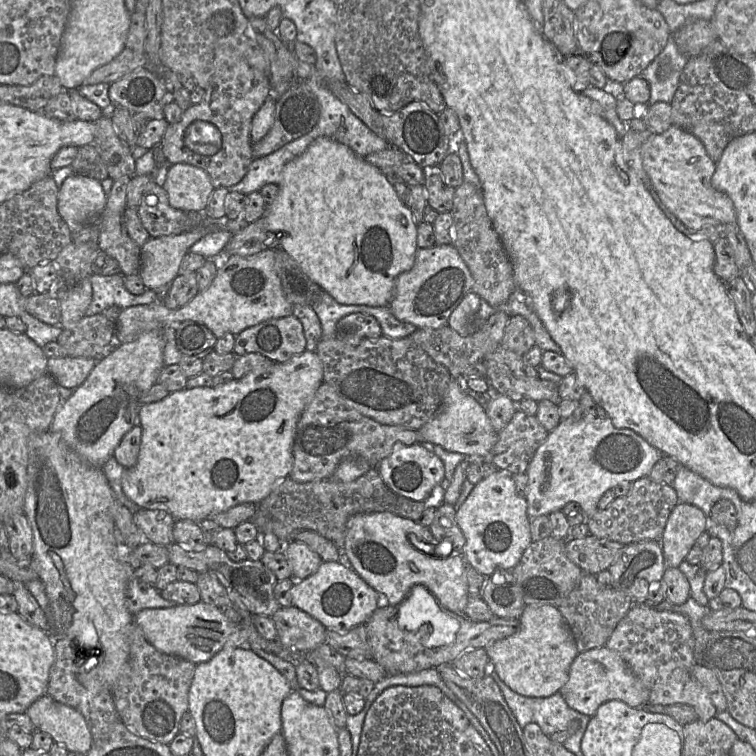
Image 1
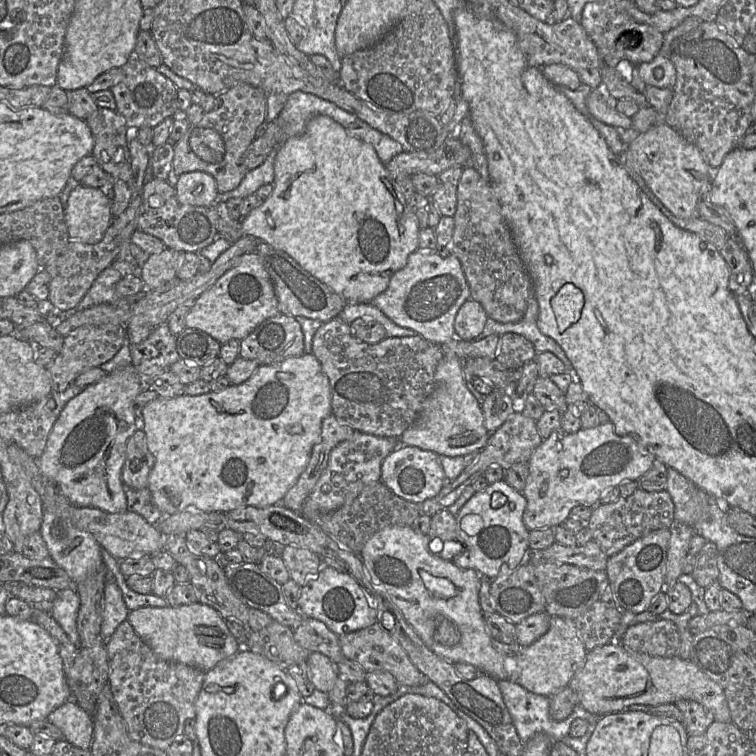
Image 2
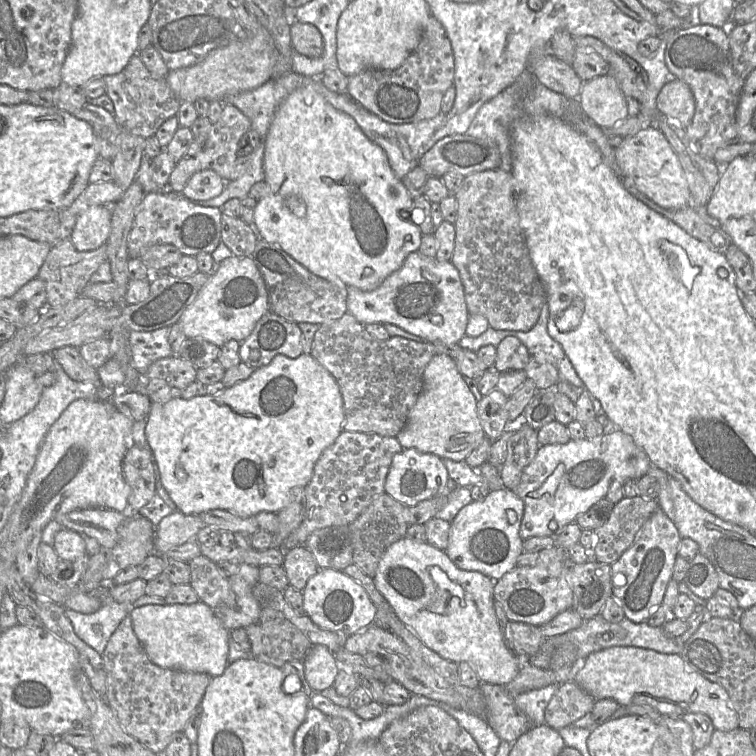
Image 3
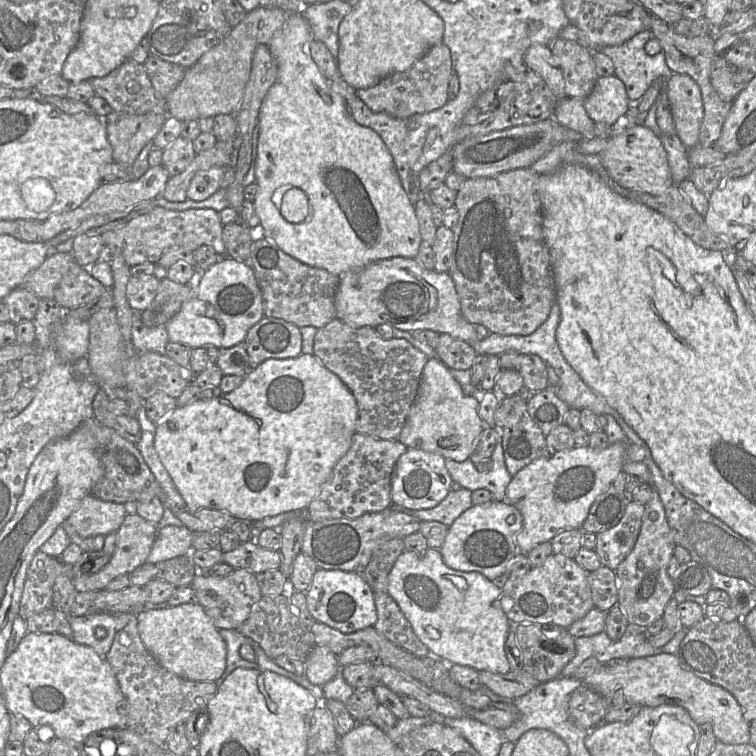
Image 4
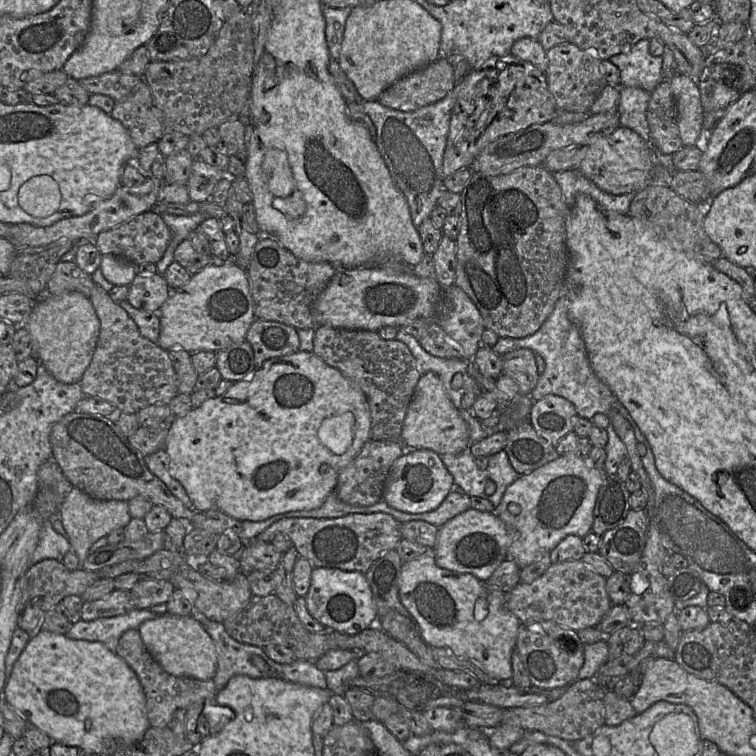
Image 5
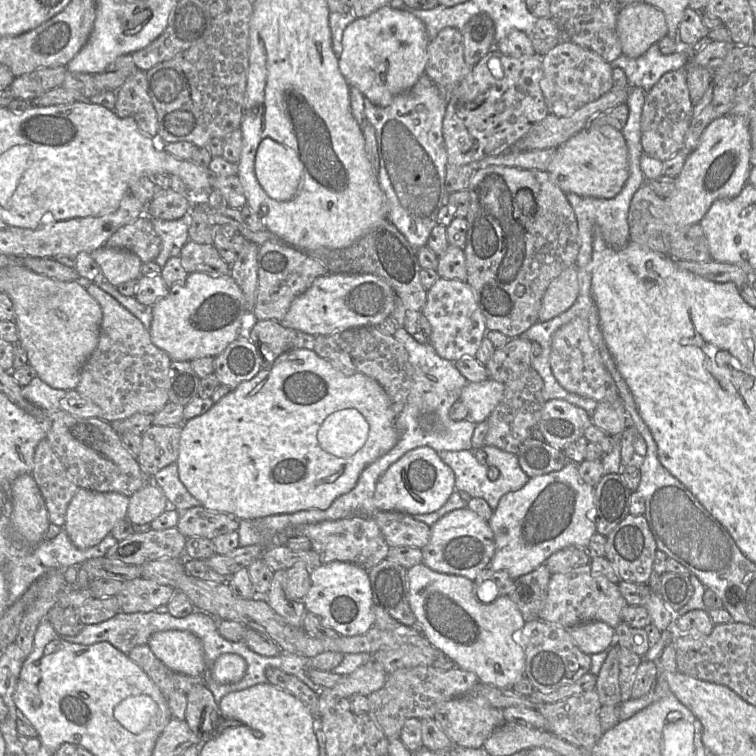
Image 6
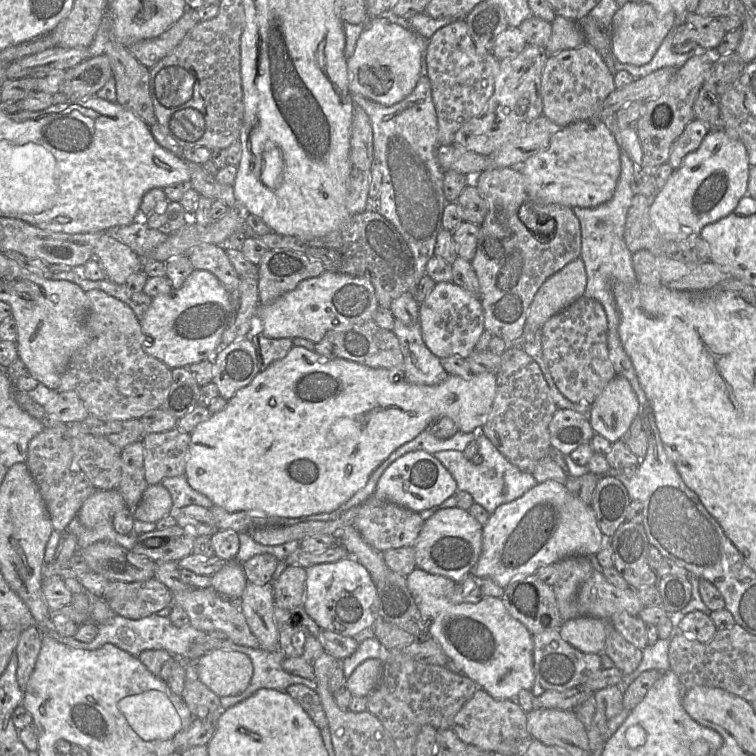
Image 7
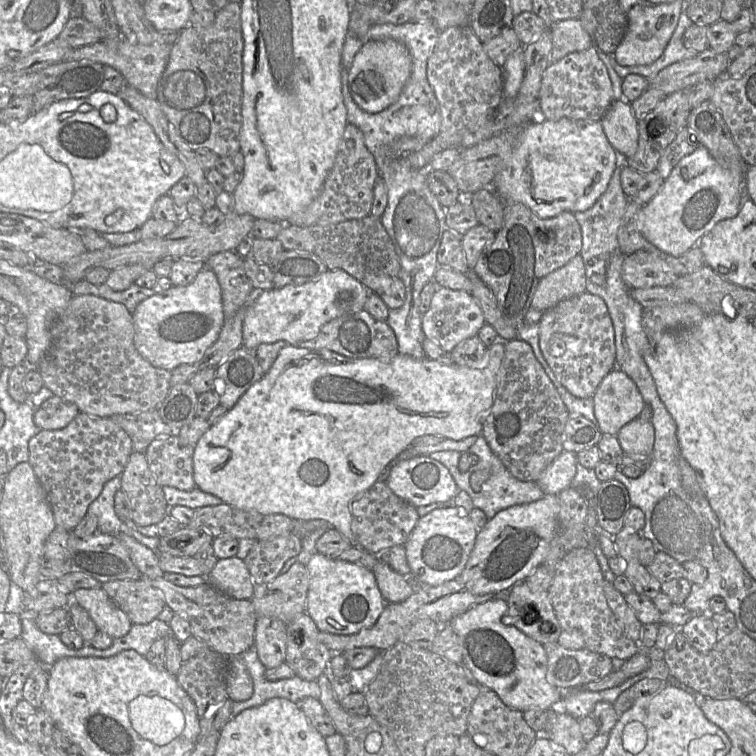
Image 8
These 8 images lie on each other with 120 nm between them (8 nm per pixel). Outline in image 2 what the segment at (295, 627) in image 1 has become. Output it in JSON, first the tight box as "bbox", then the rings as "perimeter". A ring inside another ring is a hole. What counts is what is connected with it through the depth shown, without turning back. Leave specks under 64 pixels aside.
{"bbox":[293,617,345,664],"perimeter":[[[305,617],[301,624],[293,629],[293,635],[304,649],[309,652],[320,652],[335,664],[345,658],[339,644],[339,636],[320,620]]]}

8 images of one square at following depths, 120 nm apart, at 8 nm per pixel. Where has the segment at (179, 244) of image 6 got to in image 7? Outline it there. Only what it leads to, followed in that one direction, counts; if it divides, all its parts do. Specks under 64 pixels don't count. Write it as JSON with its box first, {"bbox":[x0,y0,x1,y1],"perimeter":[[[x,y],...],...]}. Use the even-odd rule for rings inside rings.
{"bbox":[104,212,169,259],"perimeter":[[[138,212],[136,221],[127,226],[113,227],[104,233],[127,245],[141,259],[148,259],[148,254],[159,244],[167,240],[169,234],[150,228],[143,213]]]}

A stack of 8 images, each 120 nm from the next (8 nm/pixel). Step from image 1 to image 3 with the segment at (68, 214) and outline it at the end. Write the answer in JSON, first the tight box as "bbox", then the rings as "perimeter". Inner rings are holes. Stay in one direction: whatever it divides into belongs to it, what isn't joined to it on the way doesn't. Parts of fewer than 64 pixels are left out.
{"bbox":[69,205,110,251],"perimeter":[[[93,205],[77,216],[69,239],[78,251],[92,251],[107,242],[110,229],[110,206]]]}

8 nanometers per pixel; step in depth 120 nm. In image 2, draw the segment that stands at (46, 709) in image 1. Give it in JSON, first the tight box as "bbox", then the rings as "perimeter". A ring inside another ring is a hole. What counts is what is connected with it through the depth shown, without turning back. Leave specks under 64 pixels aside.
{"bbox":[47,700,93,749],"perimeter":[[[69,700],[53,710],[47,717],[63,733],[64,740],[74,747],[90,749],[93,739],[93,717],[74,700]]]}

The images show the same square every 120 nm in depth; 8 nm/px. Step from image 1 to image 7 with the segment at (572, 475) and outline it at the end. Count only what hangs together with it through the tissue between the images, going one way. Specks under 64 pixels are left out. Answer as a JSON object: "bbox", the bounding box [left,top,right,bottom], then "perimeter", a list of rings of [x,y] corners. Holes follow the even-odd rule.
{"bbox":[470,480,602,588],"perimeter":[[[547,480],[536,484],[520,498],[500,505],[482,529],[482,548],[479,559],[470,573],[477,577],[486,577],[499,586],[506,588],[517,577],[534,574],[543,565],[559,562],[564,558],[575,555],[596,555],[602,545],[601,532],[594,510],[591,505],[572,496],[565,485]]]}

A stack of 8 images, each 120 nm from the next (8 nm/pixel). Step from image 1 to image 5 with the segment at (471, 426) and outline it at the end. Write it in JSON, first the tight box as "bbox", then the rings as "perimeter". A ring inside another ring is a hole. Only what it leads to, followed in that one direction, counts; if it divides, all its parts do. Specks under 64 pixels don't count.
{"bbox":[400,371,470,455],"perimeter":[[[432,371],[422,374],[414,390],[404,419],[400,442],[406,447],[406,449],[430,449],[439,455],[458,455],[469,450],[469,439],[470,432],[468,424],[463,419],[461,411],[452,403],[452,400],[445,390],[439,376]]]}

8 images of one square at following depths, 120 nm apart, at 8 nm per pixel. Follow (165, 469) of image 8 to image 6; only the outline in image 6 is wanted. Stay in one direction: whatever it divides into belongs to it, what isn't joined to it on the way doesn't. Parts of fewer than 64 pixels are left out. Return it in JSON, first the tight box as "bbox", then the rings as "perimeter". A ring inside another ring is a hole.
{"bbox":[138,425,183,476],"perimeter":[[[151,425],[142,432],[142,447],[138,455],[141,470],[154,476],[165,466],[176,462],[183,425]]]}

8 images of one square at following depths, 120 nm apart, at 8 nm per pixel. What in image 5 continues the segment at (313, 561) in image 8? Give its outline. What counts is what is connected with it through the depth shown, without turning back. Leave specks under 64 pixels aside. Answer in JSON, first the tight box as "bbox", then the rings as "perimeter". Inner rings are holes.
{"bbox":[305,567,377,635],"perimeter":[[[314,567],[311,585],[305,596],[310,615],[326,629],[355,635],[377,624],[377,609],[364,573],[334,567]]]}

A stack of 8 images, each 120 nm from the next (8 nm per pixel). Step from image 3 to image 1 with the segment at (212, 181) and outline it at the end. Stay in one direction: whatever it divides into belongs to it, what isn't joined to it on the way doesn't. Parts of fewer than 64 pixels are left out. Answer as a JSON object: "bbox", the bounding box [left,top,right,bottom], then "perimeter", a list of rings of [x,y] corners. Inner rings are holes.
{"bbox":[162,163,214,213],"perimeter":[[[185,163],[169,165],[162,187],[173,208],[202,213],[205,212],[214,190],[205,171]]]}

